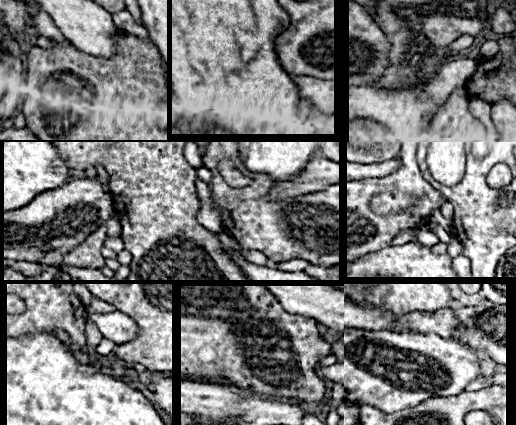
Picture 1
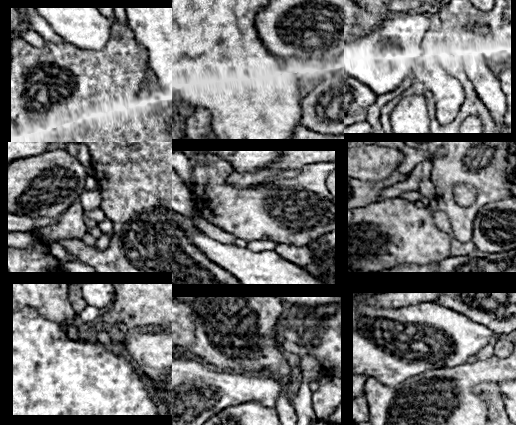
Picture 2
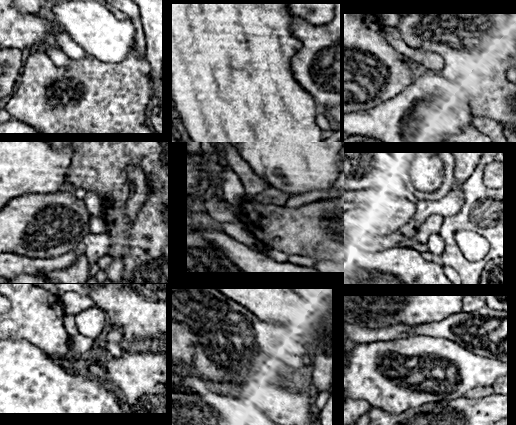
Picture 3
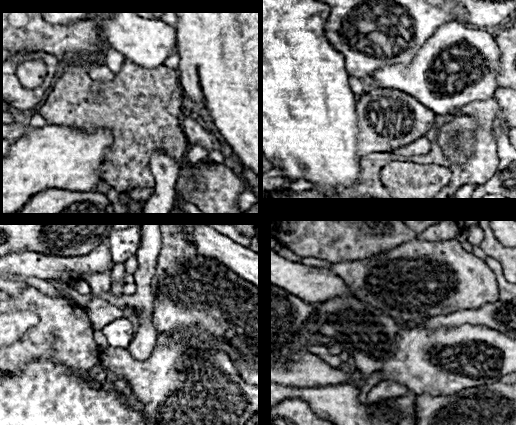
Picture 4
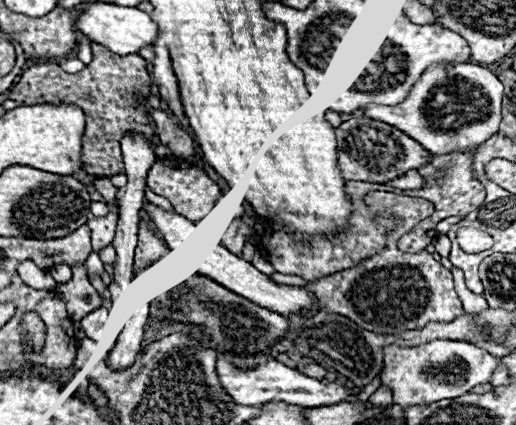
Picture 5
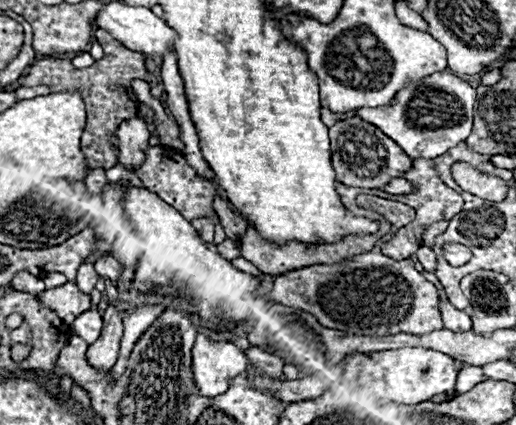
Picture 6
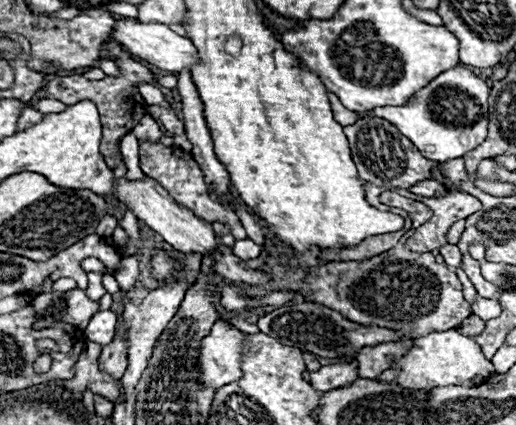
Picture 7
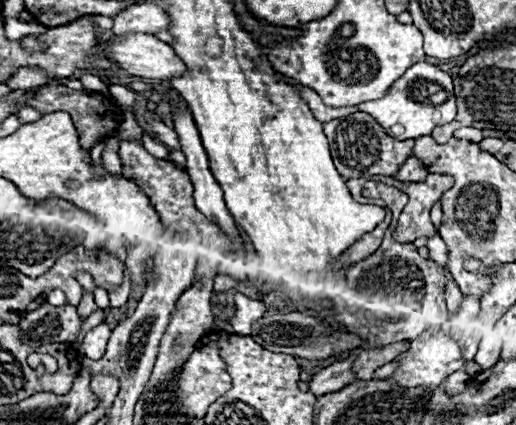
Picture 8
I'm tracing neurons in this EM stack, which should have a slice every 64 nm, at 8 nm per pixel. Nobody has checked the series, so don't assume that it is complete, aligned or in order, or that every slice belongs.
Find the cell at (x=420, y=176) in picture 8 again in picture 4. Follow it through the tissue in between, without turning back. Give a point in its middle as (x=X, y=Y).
(x=419, y=149)

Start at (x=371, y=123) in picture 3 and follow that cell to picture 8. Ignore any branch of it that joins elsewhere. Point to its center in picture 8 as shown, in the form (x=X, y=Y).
(x=399, y=107)

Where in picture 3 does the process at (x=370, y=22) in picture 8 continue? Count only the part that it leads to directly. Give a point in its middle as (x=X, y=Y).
(x=356, y=57)

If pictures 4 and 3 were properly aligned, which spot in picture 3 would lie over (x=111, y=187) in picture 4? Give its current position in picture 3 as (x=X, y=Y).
(x=84, y=189)

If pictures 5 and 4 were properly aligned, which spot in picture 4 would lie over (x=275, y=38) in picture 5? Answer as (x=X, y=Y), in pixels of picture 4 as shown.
(x=319, y=21)

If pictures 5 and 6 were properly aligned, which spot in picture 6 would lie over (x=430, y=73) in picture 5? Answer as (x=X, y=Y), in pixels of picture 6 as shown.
(x=408, y=76)

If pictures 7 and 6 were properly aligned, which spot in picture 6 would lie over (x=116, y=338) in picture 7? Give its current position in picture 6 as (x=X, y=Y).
(x=100, y=338)

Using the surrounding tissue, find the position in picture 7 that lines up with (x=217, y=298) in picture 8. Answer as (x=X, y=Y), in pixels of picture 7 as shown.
(x=225, y=288)

